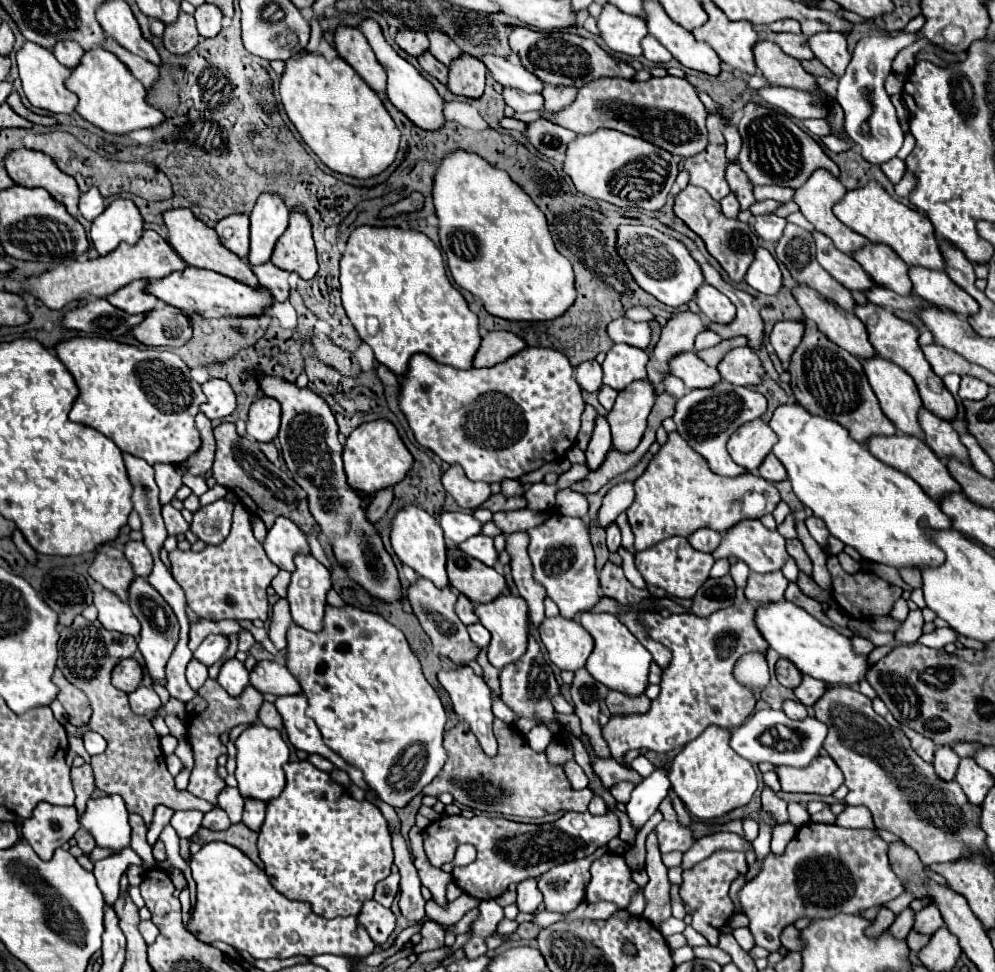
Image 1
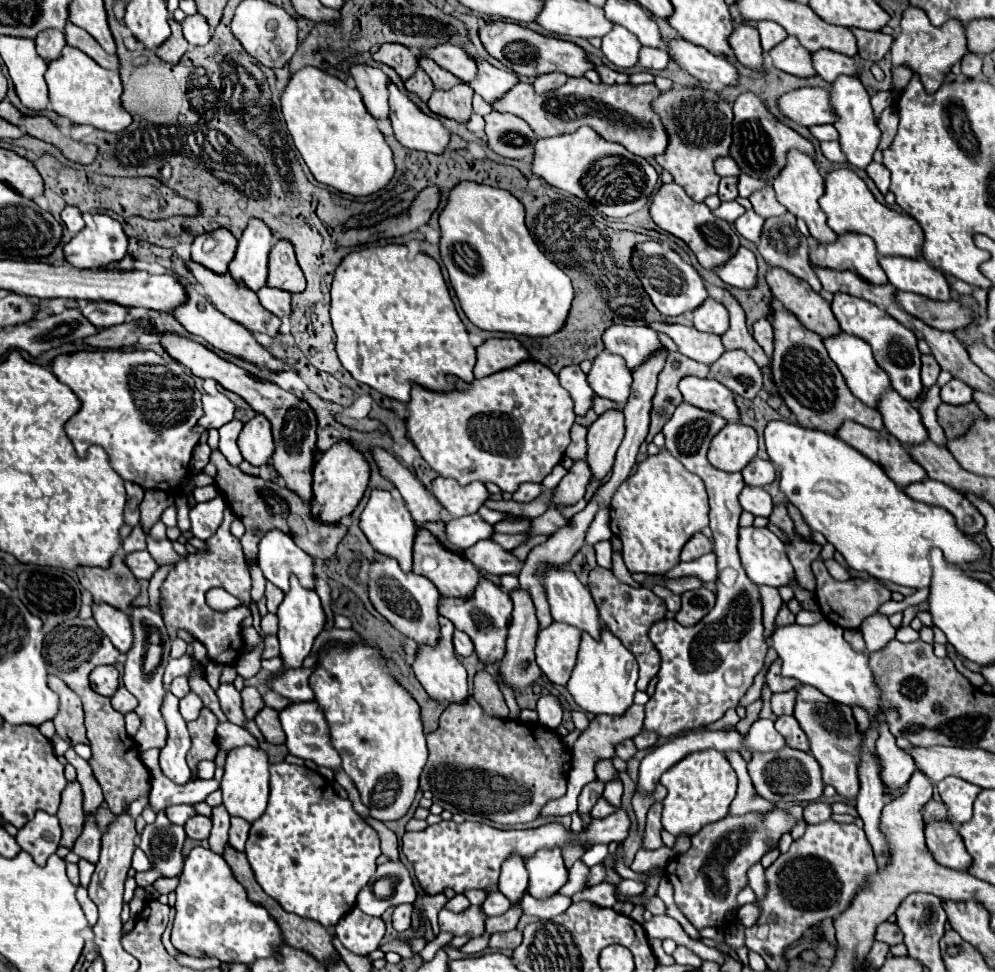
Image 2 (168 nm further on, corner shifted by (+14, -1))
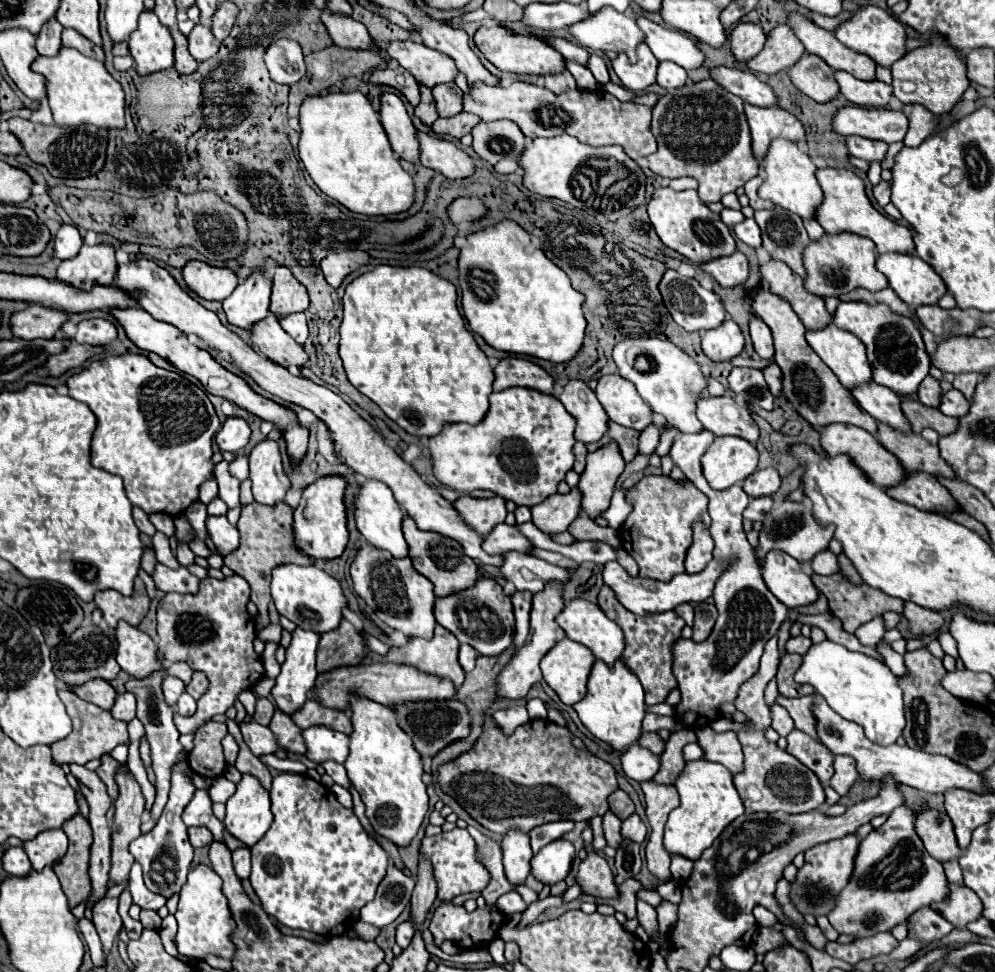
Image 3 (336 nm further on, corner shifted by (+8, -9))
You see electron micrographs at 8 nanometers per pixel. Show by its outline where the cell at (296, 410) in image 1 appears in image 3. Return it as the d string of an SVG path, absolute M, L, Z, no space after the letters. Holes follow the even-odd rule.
M128 306L128 308L112 308L110 310L112 318L116 320L116 324L120 324L126 332L126 336L140 348L140 350L148 350L148 352L154 352L158 356L162 356L164 360L168 360L172 366L176 366L180 372L186 372L194 378L198 378L204 386L204 390L208 394L214 394L214 396L222 396L234 404L238 404L240 408L248 410L250 414L256 414L260 416L262 420L266 422L272 422L276 424L282 432L284 432L284 438L286 438L286 444L288 444L288 454L294 462L300 462L302 456L306 454L306 448L308 448L308 430L302 428L298 422L296 422L296 414L260 394L256 394L240 376L228 372L226 368L222 368L206 350L200 350L196 346L192 346L186 338L184 332L180 332L176 326L172 324L166 324L166 322L160 322L156 318L152 318L146 310L138 308L138 306Z

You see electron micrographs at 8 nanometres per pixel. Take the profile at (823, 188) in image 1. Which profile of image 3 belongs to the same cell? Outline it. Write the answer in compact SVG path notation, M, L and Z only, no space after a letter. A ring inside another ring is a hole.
M774 138L770 142L770 148L766 156L762 158L762 170L764 170L764 182L758 188L760 198L768 198L774 204L798 214L800 218L814 218L818 202L822 202L822 190L816 180L816 166L812 164L810 156L800 152L796 142Z

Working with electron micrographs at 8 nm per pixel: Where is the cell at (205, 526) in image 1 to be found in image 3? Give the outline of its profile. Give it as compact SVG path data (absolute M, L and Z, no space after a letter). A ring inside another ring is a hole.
M208 516L206 520L208 532L212 536L212 542L216 546L216 552L220 556L228 556L240 546L240 532L236 526L232 526L226 516Z

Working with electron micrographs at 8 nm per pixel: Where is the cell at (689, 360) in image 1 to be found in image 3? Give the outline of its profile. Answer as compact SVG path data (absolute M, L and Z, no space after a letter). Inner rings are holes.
M710 396L708 400L700 400L696 416L714 436L738 436L750 444L758 442L760 430L752 420L750 410L744 404L738 404L732 396Z

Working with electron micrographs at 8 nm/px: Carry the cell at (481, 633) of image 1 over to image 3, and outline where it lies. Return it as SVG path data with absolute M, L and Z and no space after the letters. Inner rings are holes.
M462 644L462 646L460 646L458 660L460 660L460 666L464 668L464 672L470 672L470 670L474 668L476 658L478 658L478 652L474 652L474 648L470 648L468 644Z

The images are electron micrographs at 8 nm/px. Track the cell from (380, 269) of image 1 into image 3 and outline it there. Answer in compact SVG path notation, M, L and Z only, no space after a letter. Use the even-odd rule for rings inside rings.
M376 266L348 284L344 294L344 320L340 326L340 358L354 388L376 402L402 430L418 438L442 432L446 424L478 424L488 412L494 370L474 336L466 330L456 306L456 288L426 268Z

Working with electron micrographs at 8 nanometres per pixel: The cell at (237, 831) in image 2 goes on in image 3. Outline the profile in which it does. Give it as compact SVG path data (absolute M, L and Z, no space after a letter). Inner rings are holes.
M238 848L232 852L232 862L234 862L234 872L240 880L246 880L250 876L250 850L248 848Z

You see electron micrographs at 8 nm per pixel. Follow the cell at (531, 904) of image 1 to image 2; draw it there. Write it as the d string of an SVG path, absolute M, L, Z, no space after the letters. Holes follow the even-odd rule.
M510 856L502 864L498 890L514 904L514 902L522 900L526 886L528 886L528 872L524 866L524 860L520 860L520 856Z

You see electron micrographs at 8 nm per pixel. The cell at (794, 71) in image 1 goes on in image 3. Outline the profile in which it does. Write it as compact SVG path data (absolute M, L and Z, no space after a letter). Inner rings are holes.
M736 24L736 28L732 30L730 36L730 48L732 54L736 56L736 60L740 62L748 62L750 58L754 58L766 42L766 34L760 28L760 24Z

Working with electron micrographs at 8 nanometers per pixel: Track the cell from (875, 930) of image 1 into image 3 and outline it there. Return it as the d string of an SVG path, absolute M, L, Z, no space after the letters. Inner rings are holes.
M898 806L880 828L860 840L854 872L828 912L828 920L840 934L866 938L878 932L890 932L896 924L906 924L910 914L944 900L946 892L948 880L942 864L926 852L922 840L914 834L914 812Z

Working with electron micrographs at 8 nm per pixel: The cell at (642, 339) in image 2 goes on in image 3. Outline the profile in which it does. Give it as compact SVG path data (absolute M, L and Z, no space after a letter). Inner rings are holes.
M636 338L636 340L622 340L620 344L616 344L614 362L618 366L618 374L636 386L640 398L652 408L652 412L662 414L666 418L666 424L670 424L682 434L694 434L704 430L704 426L696 418L696 404L700 398L708 396L706 376L692 356L688 356L684 350L674 346L670 340ZM638 354L644 354L648 358L652 368L650 372L636 370L634 362Z

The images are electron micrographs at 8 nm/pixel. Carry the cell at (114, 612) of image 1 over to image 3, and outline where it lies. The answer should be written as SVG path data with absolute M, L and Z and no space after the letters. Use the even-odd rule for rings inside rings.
M122 622L116 628L116 640L118 640L116 660L120 668L128 672L132 678L142 680L162 670L156 644L142 630Z

